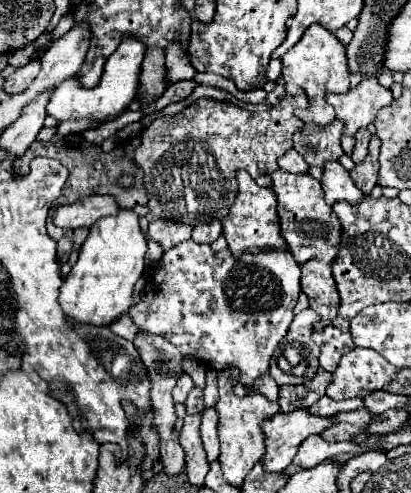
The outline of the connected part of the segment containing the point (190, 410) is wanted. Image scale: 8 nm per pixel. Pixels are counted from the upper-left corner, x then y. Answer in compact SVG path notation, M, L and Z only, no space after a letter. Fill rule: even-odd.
M194 387L186 399L186 413L188 415L198 415L204 407L204 395L202 395L202 389L200 387ZM192 391L200 391L200 393L192 393Z

